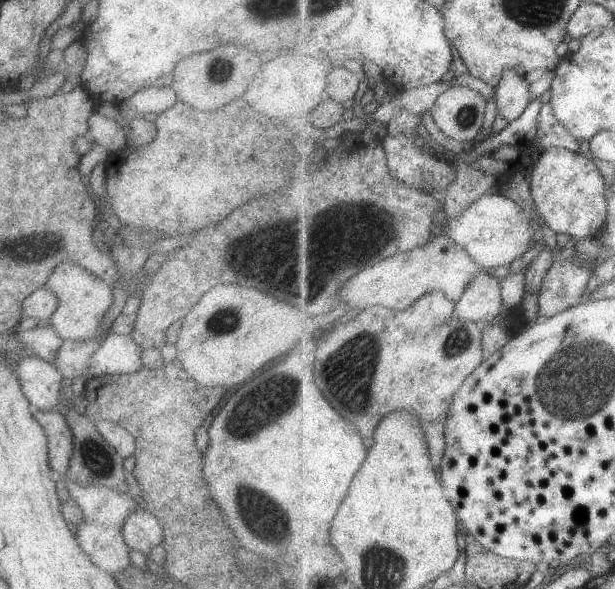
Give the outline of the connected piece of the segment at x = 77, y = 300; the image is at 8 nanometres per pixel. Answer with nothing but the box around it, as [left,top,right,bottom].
[43,260,112,341]

